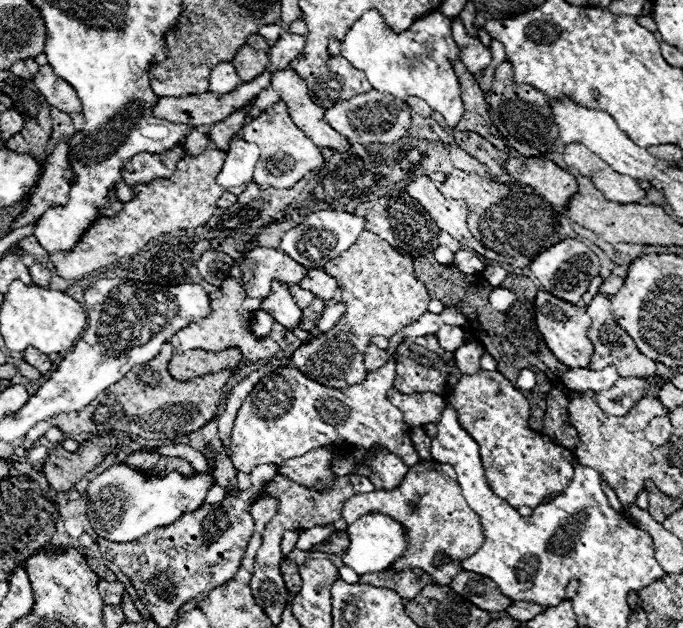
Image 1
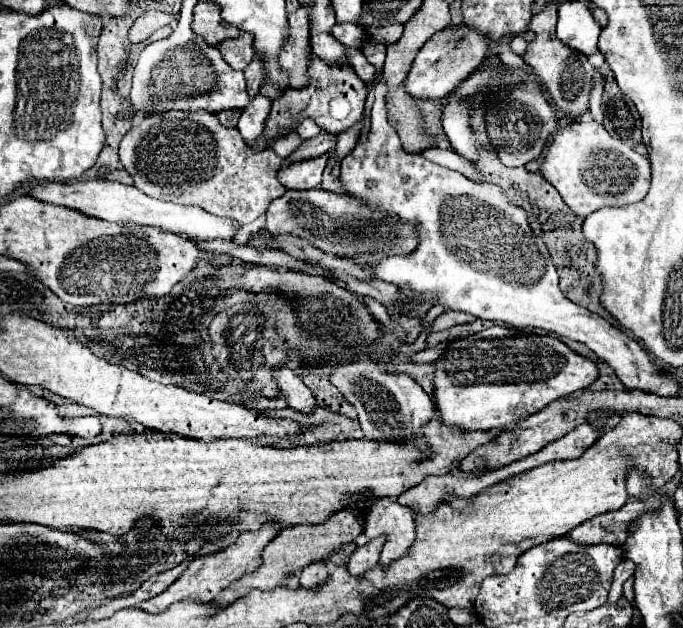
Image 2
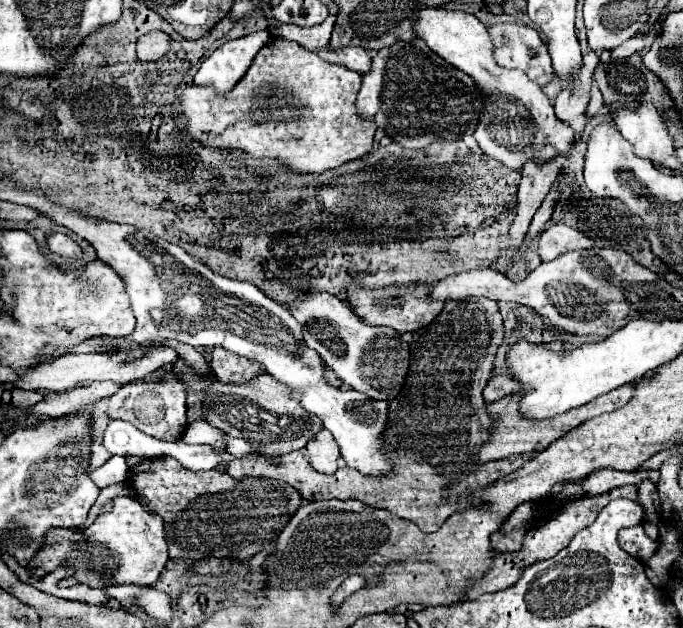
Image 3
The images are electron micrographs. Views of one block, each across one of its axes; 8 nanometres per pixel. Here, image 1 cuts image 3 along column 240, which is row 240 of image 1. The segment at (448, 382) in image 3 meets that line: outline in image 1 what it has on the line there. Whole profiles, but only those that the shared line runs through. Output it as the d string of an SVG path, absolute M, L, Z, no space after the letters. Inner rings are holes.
M420 176L414 182L410 182L406 186L406 192L430 212L430 216L436 220L440 230L448 232L462 246L472 248L478 256L486 254L486 248L468 232L468 224L466 224L468 208L464 200L446 200L428 176Z

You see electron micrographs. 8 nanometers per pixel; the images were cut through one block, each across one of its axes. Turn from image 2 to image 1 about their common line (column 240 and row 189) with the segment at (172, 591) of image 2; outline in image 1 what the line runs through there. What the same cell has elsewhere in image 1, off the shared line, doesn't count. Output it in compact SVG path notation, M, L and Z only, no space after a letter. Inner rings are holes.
M508 158L502 168L518 182L528 184L538 194L542 194L550 204L566 206L570 196L578 190L576 178L558 168L550 160L542 158Z

